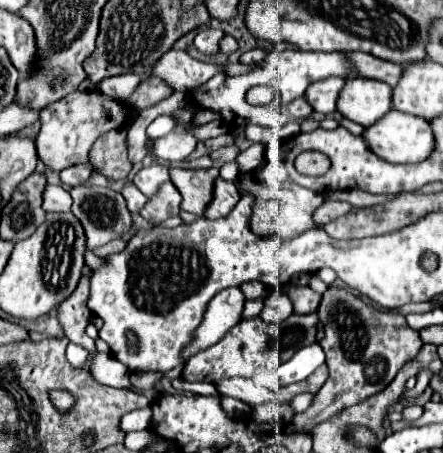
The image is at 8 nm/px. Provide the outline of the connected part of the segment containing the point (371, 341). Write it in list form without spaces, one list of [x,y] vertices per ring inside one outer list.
[[[329,287],[323,293],[317,313],[321,325],[325,327],[325,337],[319,343],[327,355],[329,379],[319,389],[319,393],[313,395],[311,407],[303,413],[295,413],[293,417],[297,431],[307,435],[313,435],[313,427],[319,423],[329,421],[347,407],[363,403],[377,391],[383,391],[393,381],[397,371],[405,363],[413,361],[423,347],[419,333],[407,327],[403,315],[373,309],[345,289]]]

